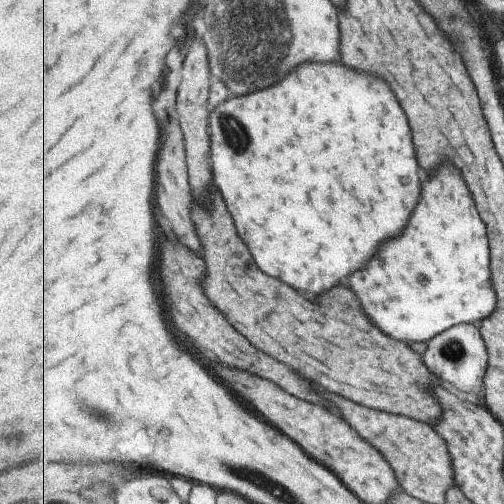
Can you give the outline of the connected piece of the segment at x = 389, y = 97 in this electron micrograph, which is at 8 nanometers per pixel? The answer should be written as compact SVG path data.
M305 61L295 66L287 78L275 86L255 90L251 94L243 94L228 98L213 109L210 114L211 158L214 184L225 194L225 202L235 218L237 230L241 238L245 238L245 244L249 246L253 258L257 258L257 264L267 274L281 278L283 282L297 286L297 290L305 290L311 294L321 294L321 290L328 291L337 286L341 280L345 280L356 270L362 269L375 254L377 246L385 238L395 238L405 228L411 212L417 206L419 194L421 194L421 176L419 176L419 162L417 162L417 150L413 146L413 134L409 128L409 120L405 110L401 108L399 100L395 98L393 88L387 84L385 78L371 74L371 72L359 72L353 70L342 62Z

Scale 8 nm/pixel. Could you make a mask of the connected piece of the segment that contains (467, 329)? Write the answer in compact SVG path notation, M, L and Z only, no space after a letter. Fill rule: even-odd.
M456 324L436 334L426 342L426 351L422 354L422 358L438 380L453 384L461 392L473 394L484 389L484 378L488 369L488 347L479 325Z

